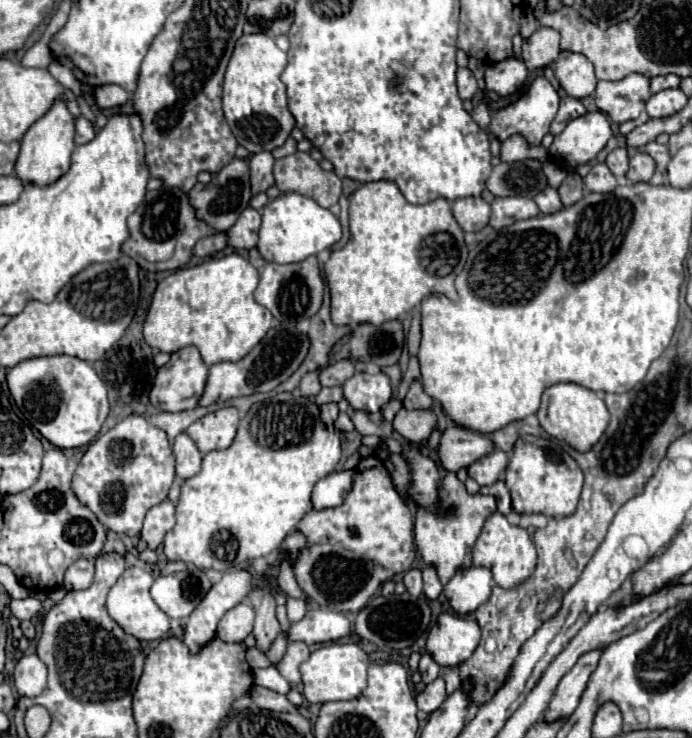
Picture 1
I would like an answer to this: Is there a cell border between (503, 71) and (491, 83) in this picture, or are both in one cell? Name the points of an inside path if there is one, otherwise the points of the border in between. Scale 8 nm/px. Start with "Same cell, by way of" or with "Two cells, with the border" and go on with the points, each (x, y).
Same cell, by way of (498, 77)

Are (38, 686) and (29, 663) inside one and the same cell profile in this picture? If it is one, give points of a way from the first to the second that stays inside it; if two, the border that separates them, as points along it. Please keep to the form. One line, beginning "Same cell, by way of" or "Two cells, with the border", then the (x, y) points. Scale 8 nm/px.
Same cell, by way of (37, 671)

